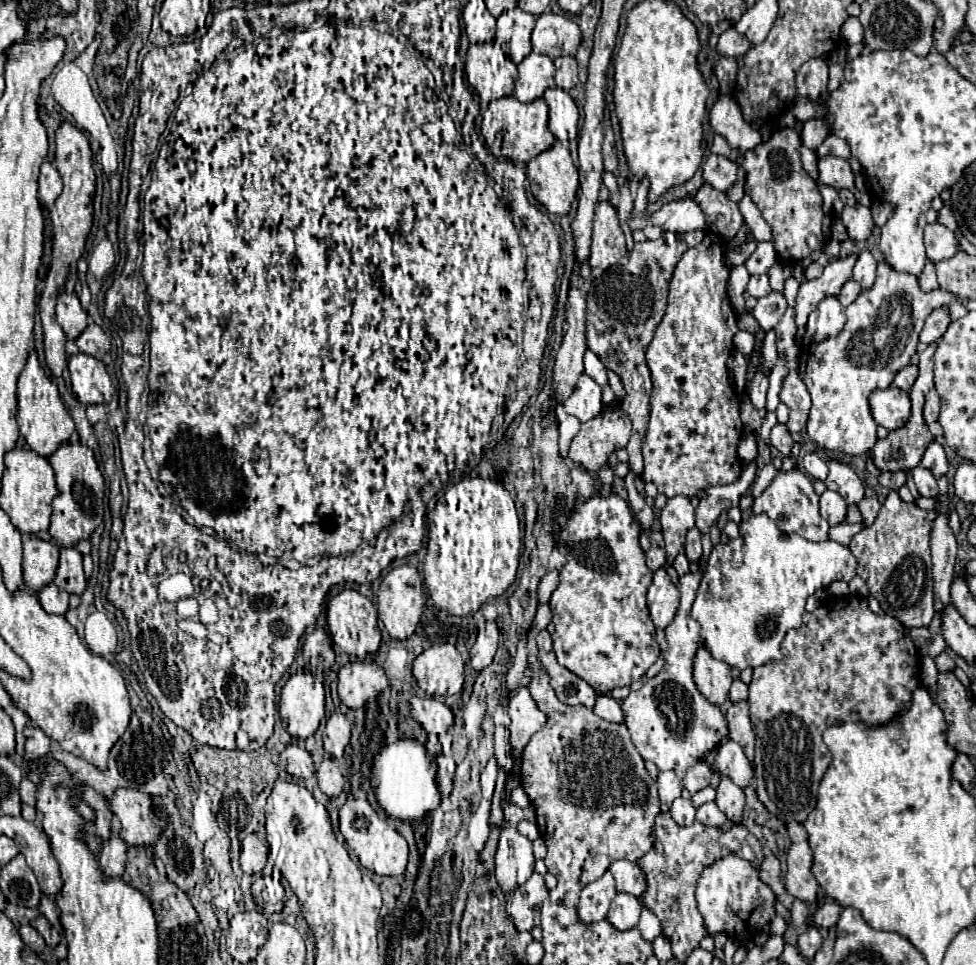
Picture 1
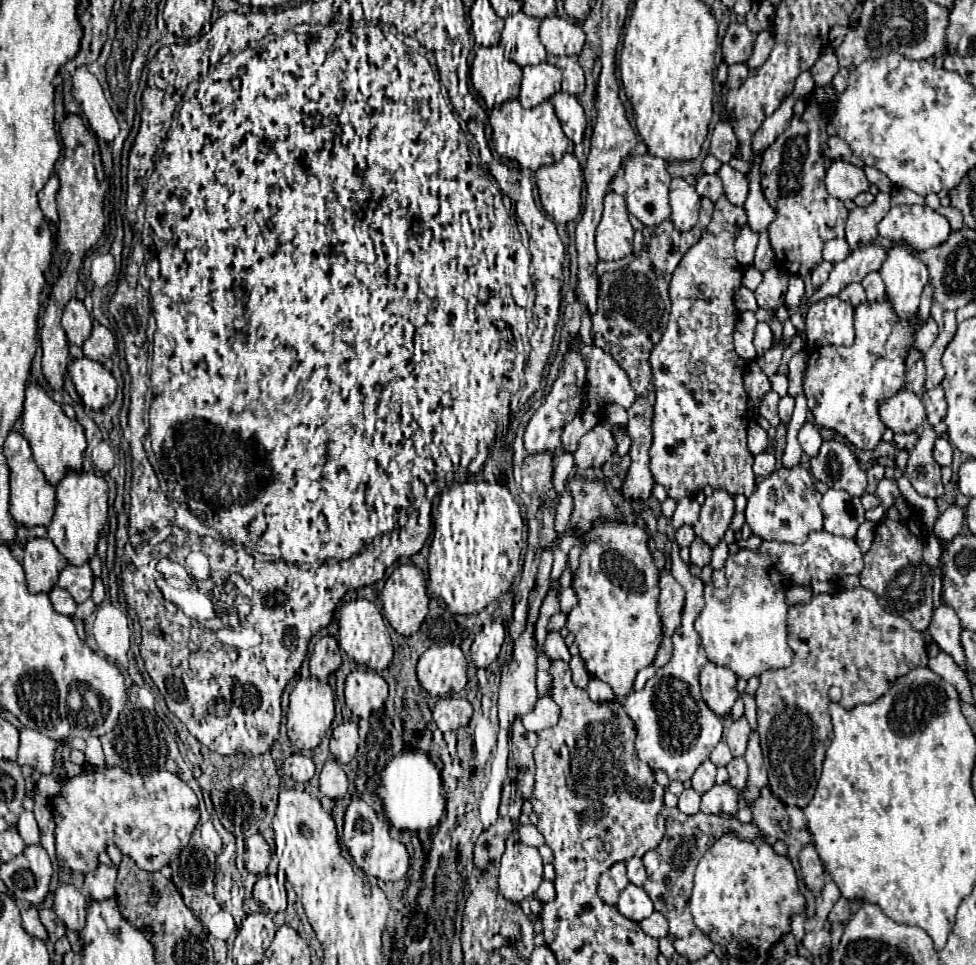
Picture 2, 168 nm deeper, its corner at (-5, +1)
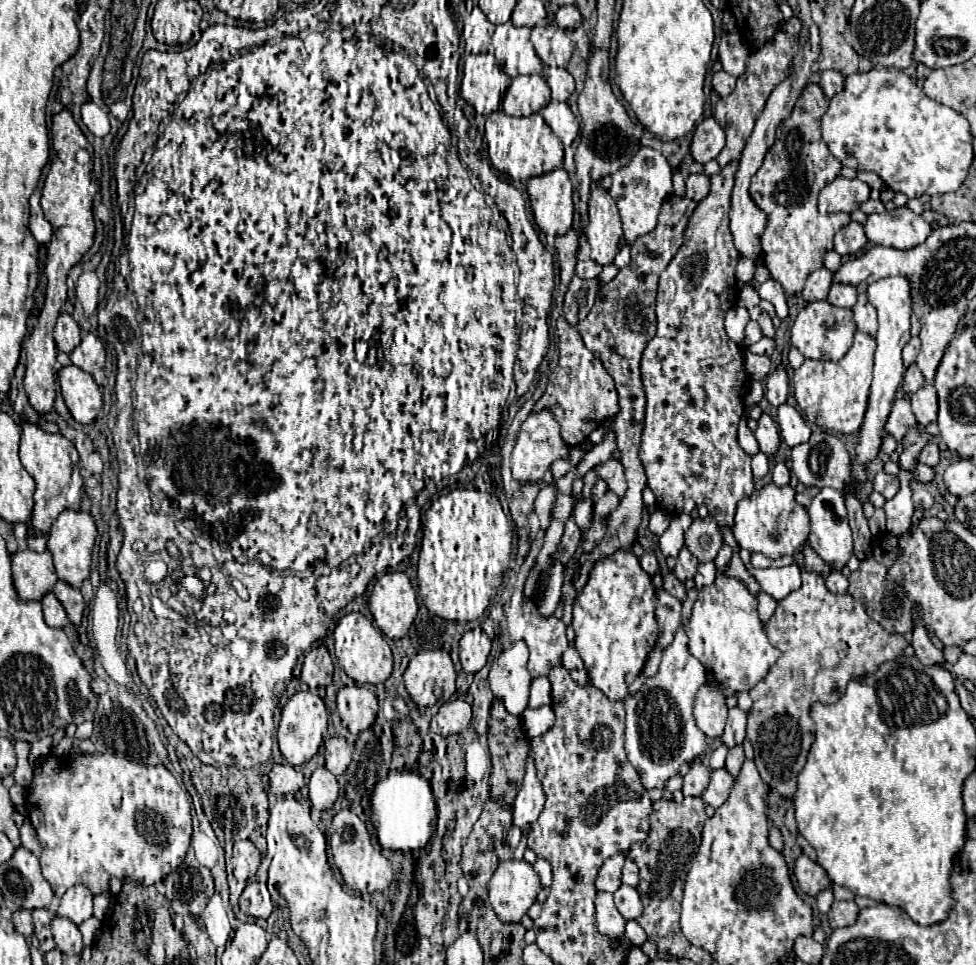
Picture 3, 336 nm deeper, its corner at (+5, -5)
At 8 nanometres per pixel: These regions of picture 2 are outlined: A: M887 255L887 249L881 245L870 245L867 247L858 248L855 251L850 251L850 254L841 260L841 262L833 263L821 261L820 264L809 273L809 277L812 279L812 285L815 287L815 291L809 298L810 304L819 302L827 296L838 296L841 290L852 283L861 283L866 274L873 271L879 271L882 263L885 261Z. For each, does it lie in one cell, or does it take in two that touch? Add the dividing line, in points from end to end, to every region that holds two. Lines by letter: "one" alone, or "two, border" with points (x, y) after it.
A: two, border (833, 265), (827, 278), (816, 289)

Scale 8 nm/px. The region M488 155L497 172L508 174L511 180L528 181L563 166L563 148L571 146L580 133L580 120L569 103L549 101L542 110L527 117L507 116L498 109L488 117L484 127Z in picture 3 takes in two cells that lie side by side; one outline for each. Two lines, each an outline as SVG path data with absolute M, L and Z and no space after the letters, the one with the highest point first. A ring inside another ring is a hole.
M549 101L538 114L543 117L553 134L558 136L564 147L571 146L573 140L579 136L579 116L572 111L569 103Z
M498 109L486 117L484 130L492 167L499 173L508 174L513 181L527 182L534 176L548 174L563 166L564 144L538 113L527 117L515 117L507 116L502 109Z

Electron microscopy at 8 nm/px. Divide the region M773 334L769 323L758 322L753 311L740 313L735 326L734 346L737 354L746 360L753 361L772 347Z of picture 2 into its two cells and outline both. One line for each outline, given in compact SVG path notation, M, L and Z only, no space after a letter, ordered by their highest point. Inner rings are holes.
M745 311L740 313L740 318L735 326L735 350L737 354L748 363L759 357L753 345L754 332L757 323L758 321L755 312Z
M758 322L754 332L753 345L758 356L772 347L773 334L769 323Z

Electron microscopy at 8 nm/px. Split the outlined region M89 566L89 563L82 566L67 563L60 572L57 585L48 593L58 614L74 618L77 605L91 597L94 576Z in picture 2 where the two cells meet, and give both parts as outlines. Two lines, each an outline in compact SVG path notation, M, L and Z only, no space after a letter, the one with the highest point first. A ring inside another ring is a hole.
M67 563L67 566L59 575L56 586L67 590L75 599L77 605L91 597L94 576L89 566L89 563L82 564L82 566Z
M54 586L54 588L48 593L51 605L58 614L64 614L64 616L70 616L74 618L77 602L67 590Z

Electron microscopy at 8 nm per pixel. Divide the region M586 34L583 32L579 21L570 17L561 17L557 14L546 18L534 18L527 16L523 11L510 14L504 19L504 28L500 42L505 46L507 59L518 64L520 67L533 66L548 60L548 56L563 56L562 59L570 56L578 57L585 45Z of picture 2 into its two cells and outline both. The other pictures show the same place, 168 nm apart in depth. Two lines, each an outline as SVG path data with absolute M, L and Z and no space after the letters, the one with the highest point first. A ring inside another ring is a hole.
M523 11L510 14L504 19L500 42L505 46L507 59L520 67L533 66L548 60L538 34L541 21L542 19L527 16Z
M557 14L542 18L538 34L547 56L563 56L562 59L578 57L586 41L579 21Z

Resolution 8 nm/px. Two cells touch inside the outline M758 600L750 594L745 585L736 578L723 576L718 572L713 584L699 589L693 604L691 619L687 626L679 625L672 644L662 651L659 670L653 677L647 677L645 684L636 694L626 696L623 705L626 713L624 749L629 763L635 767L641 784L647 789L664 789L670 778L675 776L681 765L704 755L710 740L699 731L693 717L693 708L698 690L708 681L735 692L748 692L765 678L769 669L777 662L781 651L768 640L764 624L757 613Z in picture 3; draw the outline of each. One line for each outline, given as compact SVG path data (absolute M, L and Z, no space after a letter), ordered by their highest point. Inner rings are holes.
M722 572L717 573L713 584L699 589L697 600L693 604L691 619L686 626L686 634L689 652L703 664L710 683L720 688L730 688L738 693L749 693L759 681L765 678L769 669L781 656L781 651L768 640L764 624L761 623L757 613L757 606L756 596L750 594L742 582L736 578L725 577Z
M679 625L672 644L662 651L659 670L653 677L647 677L645 684L636 694L626 696L623 705L626 713L626 729L624 733L624 749L629 763L635 767L641 784L647 789L664 789L670 778L675 776L681 765L688 760L692 761L698 755L704 755L710 740L699 731L693 717L693 708L698 690L708 682L705 667L689 652L686 626Z

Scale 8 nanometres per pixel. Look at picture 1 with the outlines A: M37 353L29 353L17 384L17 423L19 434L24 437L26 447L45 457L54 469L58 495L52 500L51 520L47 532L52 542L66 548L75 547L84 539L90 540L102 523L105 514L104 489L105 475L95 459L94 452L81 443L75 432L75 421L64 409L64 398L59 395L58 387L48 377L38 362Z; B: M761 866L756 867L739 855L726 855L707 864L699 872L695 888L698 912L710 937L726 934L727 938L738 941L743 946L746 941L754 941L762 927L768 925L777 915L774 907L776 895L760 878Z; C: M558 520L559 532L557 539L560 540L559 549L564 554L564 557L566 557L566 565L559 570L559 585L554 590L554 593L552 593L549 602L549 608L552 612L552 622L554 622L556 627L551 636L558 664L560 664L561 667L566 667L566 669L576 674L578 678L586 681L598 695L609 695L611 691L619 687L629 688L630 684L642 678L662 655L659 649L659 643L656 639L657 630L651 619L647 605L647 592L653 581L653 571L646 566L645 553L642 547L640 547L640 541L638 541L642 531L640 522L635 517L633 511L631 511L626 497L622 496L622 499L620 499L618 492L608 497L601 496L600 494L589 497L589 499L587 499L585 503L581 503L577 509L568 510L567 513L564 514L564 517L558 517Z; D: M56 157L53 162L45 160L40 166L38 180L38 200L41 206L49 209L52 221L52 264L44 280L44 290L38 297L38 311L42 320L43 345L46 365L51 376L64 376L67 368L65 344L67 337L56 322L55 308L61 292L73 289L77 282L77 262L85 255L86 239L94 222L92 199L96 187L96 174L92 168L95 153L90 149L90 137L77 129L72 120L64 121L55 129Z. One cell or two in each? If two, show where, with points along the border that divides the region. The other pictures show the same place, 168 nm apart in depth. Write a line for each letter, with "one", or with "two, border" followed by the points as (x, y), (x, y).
A: two, border (74, 436), (60, 446), (46, 457)
B: one
C: one
D: two, border (53, 162), (52, 164), (62, 181), (62, 189), (53, 205), (48, 208)

